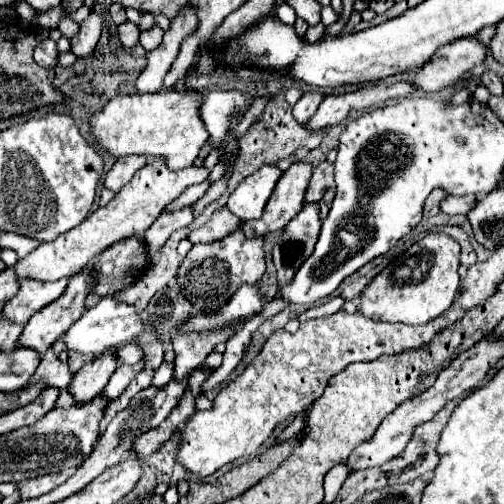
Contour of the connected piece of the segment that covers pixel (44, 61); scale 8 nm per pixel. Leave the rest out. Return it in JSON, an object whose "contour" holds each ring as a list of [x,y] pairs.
{"contour":[[[45,38],[35,48],[35,60],[43,68],[53,68],[57,64],[57,46],[51,38]]]}

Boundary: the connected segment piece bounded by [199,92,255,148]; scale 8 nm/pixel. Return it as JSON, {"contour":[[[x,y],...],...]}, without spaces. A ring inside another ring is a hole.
{"contour":[[[205,92],[201,94],[199,116],[215,148],[219,146],[221,136],[225,136],[225,128],[229,128],[229,116],[233,114],[233,108],[241,108],[241,114],[245,114],[249,106],[253,104],[253,100],[255,96],[249,96],[243,92]]]}

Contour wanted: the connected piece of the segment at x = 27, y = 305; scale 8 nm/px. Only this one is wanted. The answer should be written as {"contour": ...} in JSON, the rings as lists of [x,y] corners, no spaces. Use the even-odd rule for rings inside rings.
{"contour":[[[21,280],[21,290],[17,296],[13,296],[3,314],[19,324],[27,324],[29,318],[57,300],[67,286],[67,280],[57,280],[57,282],[37,282],[37,280]]]}

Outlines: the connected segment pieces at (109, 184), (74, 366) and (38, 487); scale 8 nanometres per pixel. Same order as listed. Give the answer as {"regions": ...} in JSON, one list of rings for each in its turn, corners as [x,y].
{"regions":[[[[123,156],[107,172],[103,186],[111,192],[119,192],[133,178],[133,174],[145,166],[145,162],[147,162],[145,156]]],[[[69,352],[69,366],[73,372],[77,372],[83,364],[87,364],[89,360],[93,360],[93,354],[81,354],[81,352]]],[[[47,474],[47,476],[37,476],[37,478],[31,478],[31,480],[19,482],[17,488],[21,490],[21,498],[25,500],[25,498],[35,498],[35,496],[47,494],[55,486],[59,486],[61,482],[65,482],[65,476],[61,476],[61,474]]]]}

